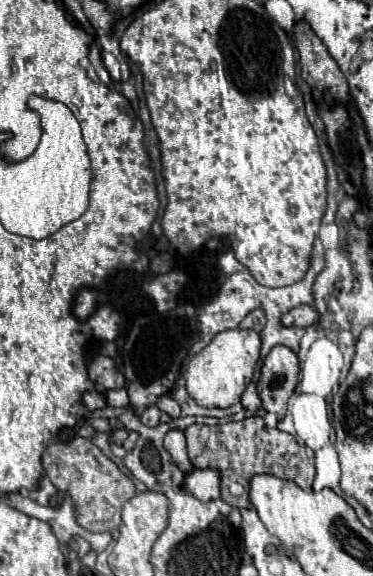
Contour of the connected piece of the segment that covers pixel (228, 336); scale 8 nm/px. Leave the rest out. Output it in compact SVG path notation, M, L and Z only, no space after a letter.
M232 329L218 333L208 347L196 353L184 373L186 391L200 407L220 407L240 403L246 385L252 381L260 357L260 335L250 329Z

